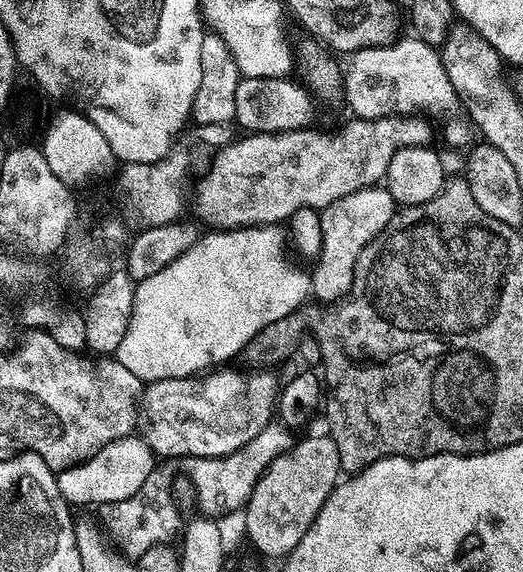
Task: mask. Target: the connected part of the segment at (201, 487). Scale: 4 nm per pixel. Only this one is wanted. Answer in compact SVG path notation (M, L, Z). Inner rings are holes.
M271 424L248 444L230 455L212 458L186 458L181 461L190 481L193 497L196 496L199 510L205 517L220 518L223 512L230 512L245 507L260 474L279 455L286 450L288 441L282 434L281 427Z

